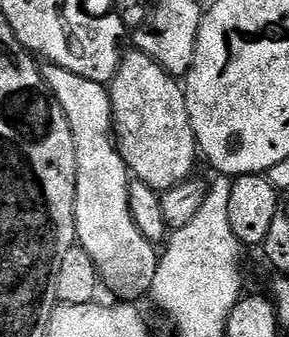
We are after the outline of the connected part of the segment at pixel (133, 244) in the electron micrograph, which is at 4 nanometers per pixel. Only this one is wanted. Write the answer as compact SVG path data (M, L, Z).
M51 64L45 65L42 73L62 112L66 112L66 124L70 124L70 136L74 136L77 243L90 252L90 260L94 260L106 290L117 294L120 300L144 298L154 284L158 250L154 243L142 236L142 232L138 232L138 224L134 224L128 191L130 171L116 146L109 87L102 82L86 80L86 76L78 76L78 72L66 72L66 68Z

